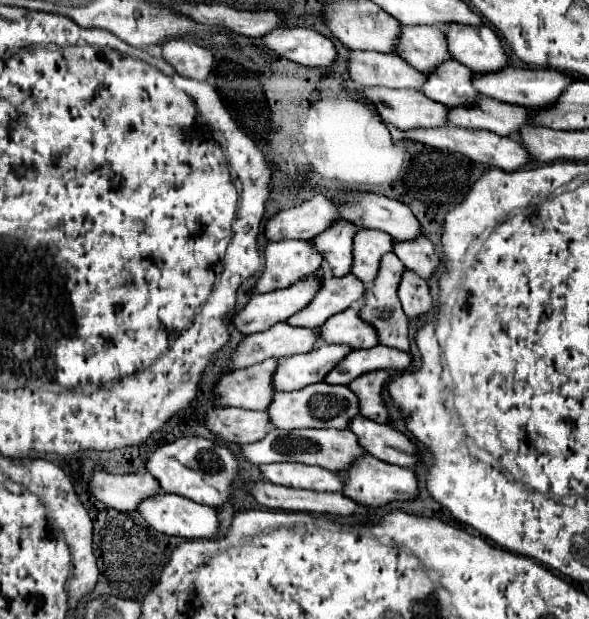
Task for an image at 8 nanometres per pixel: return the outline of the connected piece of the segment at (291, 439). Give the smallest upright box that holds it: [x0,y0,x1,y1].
[241,430,365,472]

